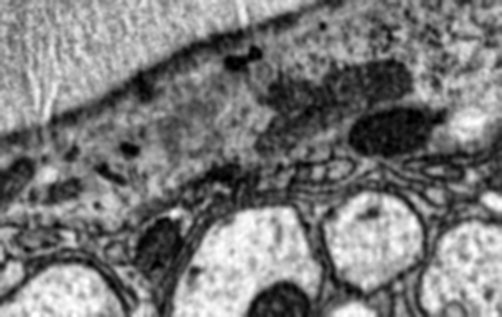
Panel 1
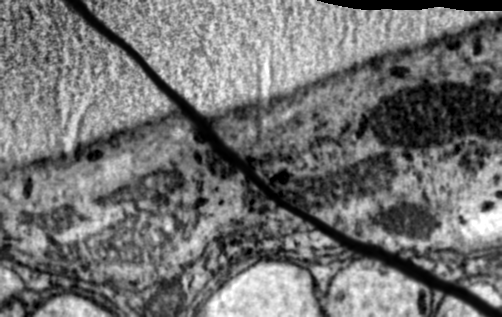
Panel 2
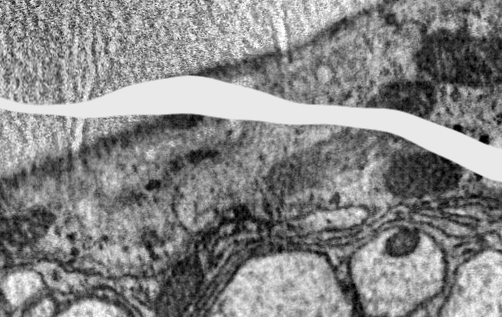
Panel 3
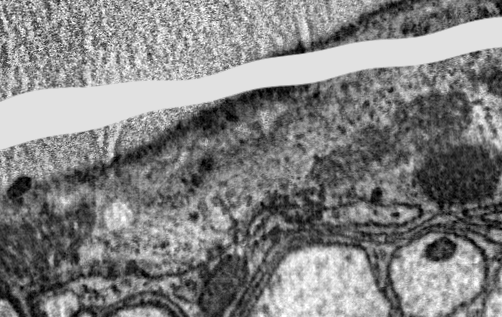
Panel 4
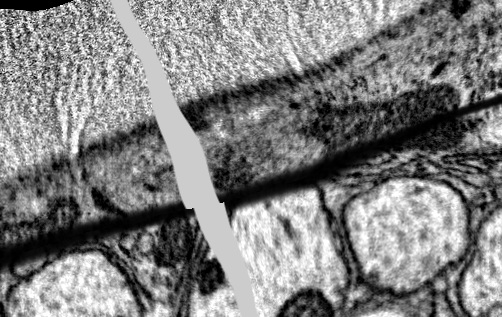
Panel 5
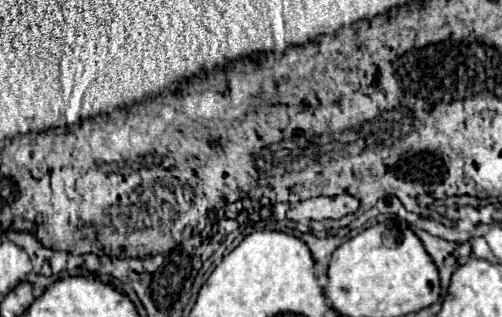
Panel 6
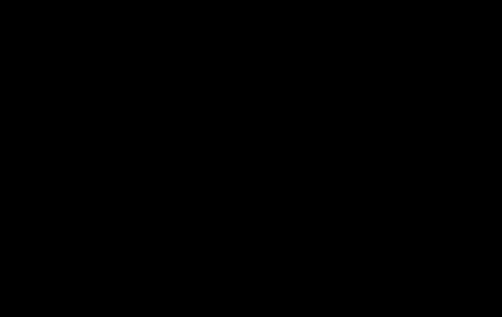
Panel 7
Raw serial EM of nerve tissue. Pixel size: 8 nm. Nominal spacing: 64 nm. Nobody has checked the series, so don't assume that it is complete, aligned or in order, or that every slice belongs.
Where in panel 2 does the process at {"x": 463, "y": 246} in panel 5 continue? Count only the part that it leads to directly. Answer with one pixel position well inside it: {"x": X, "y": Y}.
{"x": 378, "y": 297}

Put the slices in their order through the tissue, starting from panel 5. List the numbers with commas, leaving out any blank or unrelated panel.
5, 1, 4, 3, 6, 2

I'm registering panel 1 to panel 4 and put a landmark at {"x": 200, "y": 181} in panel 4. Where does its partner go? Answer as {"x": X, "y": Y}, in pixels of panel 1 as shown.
{"x": 136, "y": 150}

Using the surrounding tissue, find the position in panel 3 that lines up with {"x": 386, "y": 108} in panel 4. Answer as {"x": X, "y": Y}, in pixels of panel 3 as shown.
{"x": 356, "y": 89}

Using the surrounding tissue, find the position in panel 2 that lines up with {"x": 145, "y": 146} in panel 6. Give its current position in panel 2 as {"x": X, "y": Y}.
{"x": 145, "y": 170}

